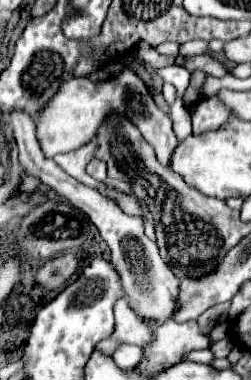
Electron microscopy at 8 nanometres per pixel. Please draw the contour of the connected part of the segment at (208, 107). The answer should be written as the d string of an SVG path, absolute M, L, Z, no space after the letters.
M218 96L206 98L200 102L198 110L192 112L192 134L204 134L210 130L218 130L218 126L226 124L226 120L230 120L234 114L230 114L230 110L226 110L226 106L222 106L222 102L218 102Z

